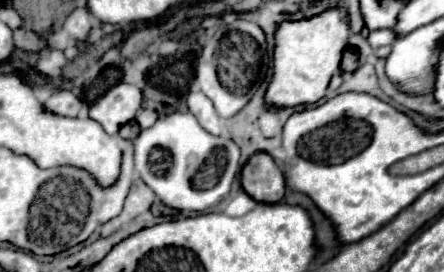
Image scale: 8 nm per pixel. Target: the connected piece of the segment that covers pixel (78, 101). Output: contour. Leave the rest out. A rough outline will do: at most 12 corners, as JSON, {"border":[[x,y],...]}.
{"border":[[58,90],[44,106],[62,116],[78,116],[82,96]]}

